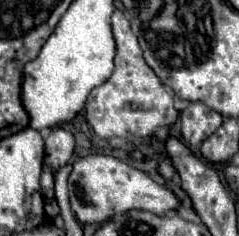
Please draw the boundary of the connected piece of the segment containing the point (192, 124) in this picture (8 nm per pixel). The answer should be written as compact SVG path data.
M193 102L181 112L181 136L187 144L197 148L219 128L221 122L223 116L219 112L207 108L203 102Z

